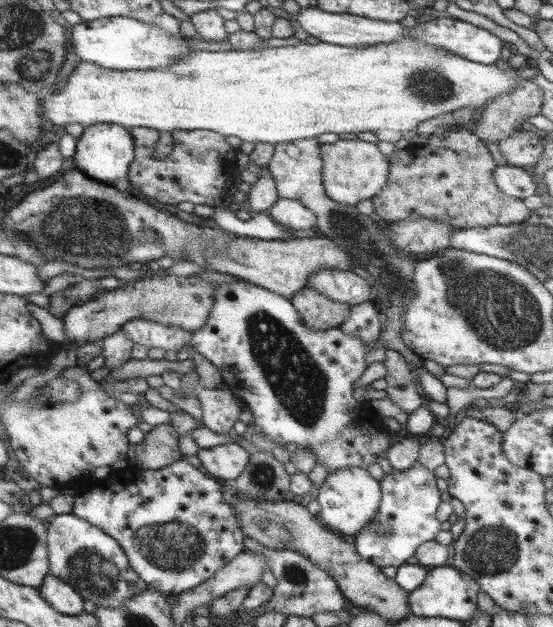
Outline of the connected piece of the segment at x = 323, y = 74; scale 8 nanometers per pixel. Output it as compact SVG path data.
M408 37L396 39L394 43L386 45L372 45L372 47L344 47L342 45L332 45L330 43L316 43L309 45L303 43L297 47L276 47L260 48L257 50L229 50L229 51L195 51L191 55L181 57L174 65L167 65L160 69L149 69L148 71L120 71L108 69L96 62L82 61L73 72L70 80L59 93L52 93L44 100L44 115L56 126L70 125L70 123L81 123L84 127L92 127L96 124L115 123L128 126L130 129L135 127L148 126L152 129L160 130L160 141L156 145L154 156L158 160L168 157L174 150L174 130L208 130L215 131L225 137L238 137L248 143L271 143L272 145L283 143L288 144L296 140L309 140L317 138L322 133L354 133L359 134L363 131L376 133L379 129L394 129L399 131L416 130L418 123L431 117L436 117L442 113L450 113L462 107L482 109L495 97L510 93L516 85L518 77L512 69L502 72L496 65L482 65L468 60L460 59L456 54L440 48L424 47L418 41L412 41Z

